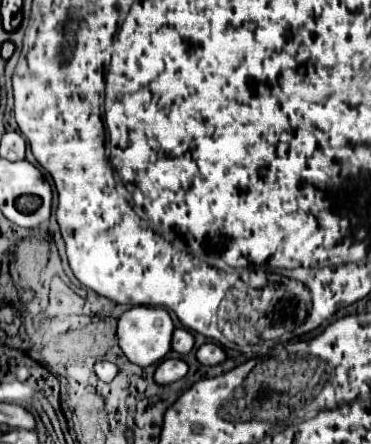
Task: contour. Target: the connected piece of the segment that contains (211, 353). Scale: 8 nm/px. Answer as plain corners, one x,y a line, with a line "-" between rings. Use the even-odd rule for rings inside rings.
208,342
208,344
204,344
204,346
198,348
196,358
204,366
216,366
216,364
222,364
226,360
226,354
224,354
224,350
218,344

